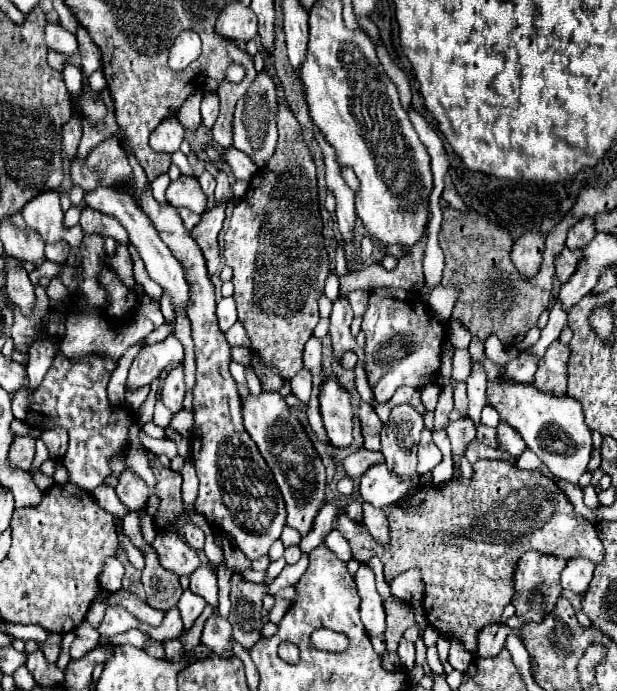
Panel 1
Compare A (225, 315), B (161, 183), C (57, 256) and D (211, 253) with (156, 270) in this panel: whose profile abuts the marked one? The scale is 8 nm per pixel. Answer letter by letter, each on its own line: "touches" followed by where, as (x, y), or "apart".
A: apart
B: apart
C: apart
D: apart

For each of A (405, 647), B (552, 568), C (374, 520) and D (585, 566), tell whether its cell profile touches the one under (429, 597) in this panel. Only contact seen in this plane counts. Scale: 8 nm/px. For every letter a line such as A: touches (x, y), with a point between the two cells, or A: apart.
A: apart
B: touches (520, 557)
C: touches (375, 537)
D: touches (583, 557)

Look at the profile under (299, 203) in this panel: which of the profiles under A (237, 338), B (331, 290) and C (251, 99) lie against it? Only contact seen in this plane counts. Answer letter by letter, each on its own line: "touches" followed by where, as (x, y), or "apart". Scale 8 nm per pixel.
A: touches (246, 334)
B: touches (324, 283)
C: touches (276, 140)

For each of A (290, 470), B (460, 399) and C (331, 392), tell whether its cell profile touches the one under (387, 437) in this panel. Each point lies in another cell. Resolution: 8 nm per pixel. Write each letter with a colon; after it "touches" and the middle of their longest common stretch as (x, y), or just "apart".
A: apart
B: apart
C: apart

